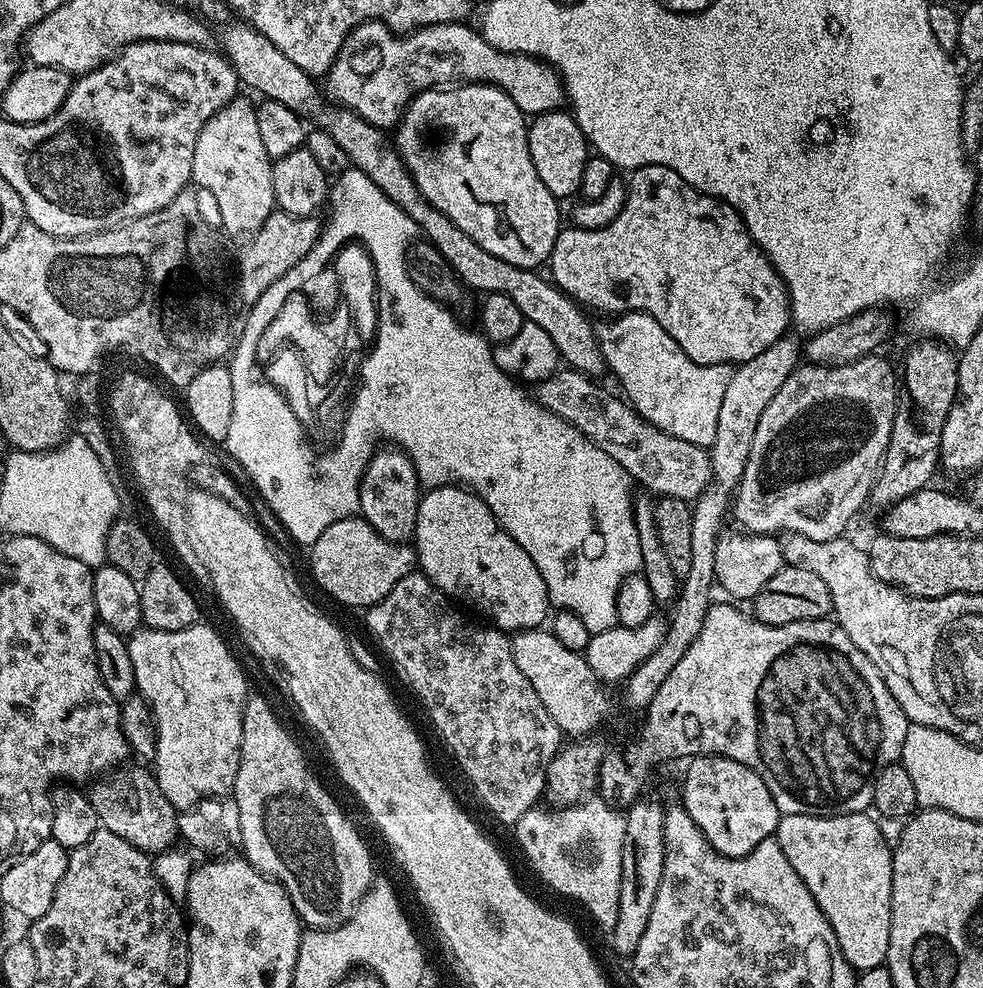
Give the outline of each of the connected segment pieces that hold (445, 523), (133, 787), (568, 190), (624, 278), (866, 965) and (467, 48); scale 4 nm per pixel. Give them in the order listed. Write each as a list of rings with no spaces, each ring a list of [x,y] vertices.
[[[455,484],[427,489],[420,497],[414,547],[419,571],[439,592],[461,605],[469,604],[474,611],[485,616],[483,619],[489,625],[499,628],[501,632],[515,634],[536,630],[543,625],[540,623],[544,619],[544,623],[549,619],[548,591],[546,582],[542,582],[542,574],[538,574],[538,566],[534,566],[530,554],[526,554],[526,550],[522,550],[522,546],[506,534],[486,502],[475,492]]]
[[[128,762],[114,768],[99,777],[91,785],[93,788],[87,789],[86,795],[94,806],[94,814],[98,814],[100,827],[110,830],[110,834],[118,834],[118,838],[126,838],[126,842],[138,846],[138,850],[155,854],[177,843],[180,817],[166,794],[162,794],[162,786],[158,786],[155,775],[144,768],[147,767],[140,762]]]
[[[567,111],[542,112],[528,126],[528,145],[534,170],[538,170],[538,178],[542,178],[550,194],[558,198],[572,195],[575,197],[580,190],[582,170],[590,155],[589,142],[582,134],[578,122]]]
[[[651,164],[635,169],[631,173],[632,180],[627,181],[628,197],[624,203],[622,214],[610,222],[605,228],[577,228],[575,226],[561,227],[558,238],[554,242],[554,250],[550,257],[552,264],[551,279],[556,287],[571,296],[577,304],[585,309],[597,308],[600,312],[612,312],[608,314],[619,314],[622,312],[645,312],[662,325],[666,334],[678,342],[678,346],[696,364],[727,364],[735,366],[743,364],[744,361],[762,354],[774,342],[778,342],[785,335],[784,332],[790,328],[790,305],[788,302],[788,287],[784,285],[784,279],[776,273],[776,268],[770,261],[768,255],[756,245],[756,240],[749,234],[748,227],[744,225],[744,218],[739,212],[729,206],[725,200],[719,200],[716,196],[708,196],[705,192],[699,192],[694,186],[690,186],[678,175],[673,168]]]
[[[811,812],[790,815],[782,814],[774,833],[774,839],[778,842],[779,849],[786,855],[786,860],[790,862],[790,866],[793,866],[794,870],[797,870],[798,876],[803,880],[803,884],[810,890],[811,896],[818,902],[819,908],[830,922],[832,932],[836,936],[836,944],[839,946],[840,952],[846,958],[848,964],[858,972],[881,967],[888,959],[890,944],[890,906],[892,905],[893,862],[891,845],[887,844],[886,838],[877,822],[872,817],[862,812],[846,812],[844,814],[834,814],[832,816],[814,816]]]
[[[366,20],[350,33],[346,42],[342,42],[338,58],[334,58],[330,70],[323,77],[323,91],[331,103],[357,112],[359,116],[366,118],[366,122],[370,122],[381,130],[395,129],[408,103],[419,92],[427,92],[429,88],[437,86],[452,86],[457,82],[492,84],[496,88],[501,88],[512,99],[514,106],[518,106],[518,110],[525,114],[537,111],[536,96],[563,97],[565,95],[564,82],[552,65],[545,64],[543,60],[537,60],[535,56],[523,56],[517,52],[498,50],[490,46],[486,38],[481,36],[473,25],[472,28],[470,25],[471,23],[468,22],[431,24],[425,28],[418,28],[415,32],[400,35],[378,20]]]

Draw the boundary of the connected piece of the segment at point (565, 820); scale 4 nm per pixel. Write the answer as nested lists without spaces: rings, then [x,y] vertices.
[[[585,798],[579,803],[569,804],[554,811],[558,812],[547,812],[543,806],[537,806],[522,814],[520,821],[514,825],[516,840],[520,843],[529,866],[554,891],[584,904],[585,910],[604,930],[611,930],[614,922],[618,922],[618,890],[622,886],[622,854],[626,838],[624,816],[599,798]]]

